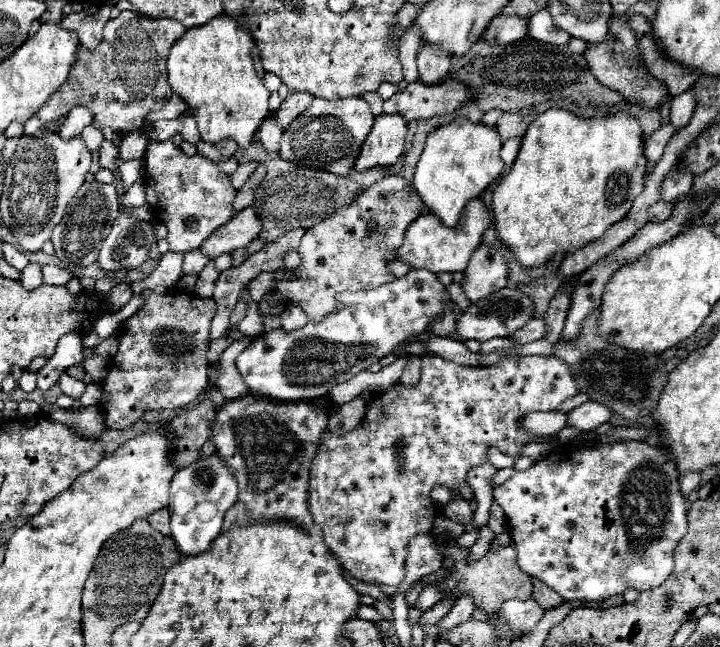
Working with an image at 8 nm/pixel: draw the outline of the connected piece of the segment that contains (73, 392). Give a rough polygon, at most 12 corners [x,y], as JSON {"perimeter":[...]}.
{"perimeter":[[62,375],[58,385],[68,397],[80,397],[86,385]]}

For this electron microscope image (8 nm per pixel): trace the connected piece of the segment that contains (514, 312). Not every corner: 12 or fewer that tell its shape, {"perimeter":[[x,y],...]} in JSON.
{"perimeter":[[504,287],[472,303],[458,339],[510,337],[534,317],[534,301]]}

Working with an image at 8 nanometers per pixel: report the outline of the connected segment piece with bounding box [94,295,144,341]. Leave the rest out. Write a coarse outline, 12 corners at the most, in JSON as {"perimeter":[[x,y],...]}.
{"perimeter":[[134,295],[122,309],[102,315],[94,325],[98,341],[110,337],[142,303]]}

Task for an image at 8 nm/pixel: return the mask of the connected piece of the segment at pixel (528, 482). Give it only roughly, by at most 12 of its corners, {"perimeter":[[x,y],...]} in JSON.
{"perimeter":[[644,441],[554,451],[494,489],[566,601],[654,589],[688,499]]}

